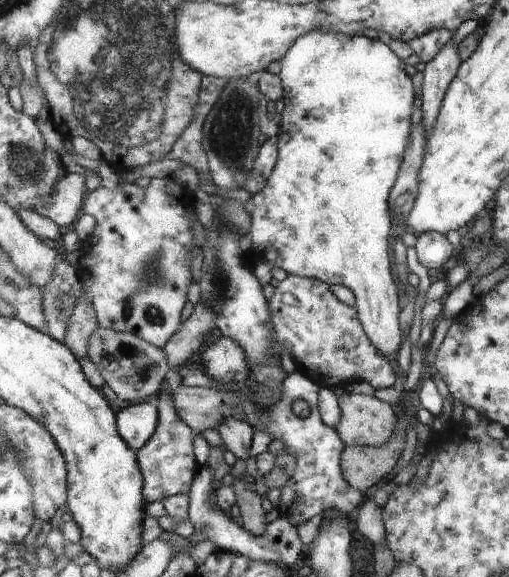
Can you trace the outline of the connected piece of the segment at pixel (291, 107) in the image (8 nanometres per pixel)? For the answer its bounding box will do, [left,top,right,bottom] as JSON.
[243,28,421,360]

